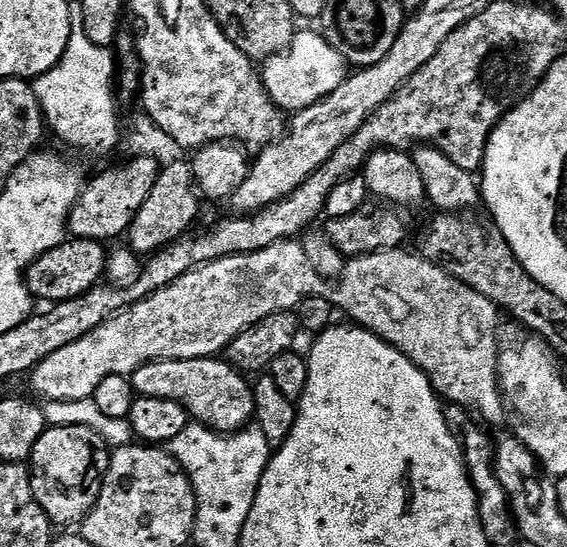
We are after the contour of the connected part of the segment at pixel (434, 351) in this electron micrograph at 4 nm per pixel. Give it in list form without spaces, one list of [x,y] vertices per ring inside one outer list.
[[[298,241],[277,243],[268,249],[229,255],[211,263],[203,263],[172,285],[152,293],[147,299],[126,308],[119,315],[113,315],[98,329],[92,329],[78,341],[72,341],[72,345],[64,345],[64,349],[52,353],[52,357],[44,357],[44,361],[37,363],[33,371],[29,372],[28,380],[34,386],[35,393],[43,395],[43,400],[46,401],[63,403],[93,399],[96,385],[100,385],[104,377],[129,377],[136,369],[146,363],[154,363],[157,359],[209,359],[221,356],[232,340],[252,325],[264,321],[264,317],[281,311],[294,311],[302,299],[324,295],[328,296],[335,309],[341,314],[343,311],[350,318],[347,320],[380,336],[385,343],[407,355],[426,373],[434,390],[447,404],[459,403],[460,406],[475,411],[479,420],[487,419],[482,420],[487,424],[500,422],[506,411],[508,413],[508,403],[498,382],[500,343],[494,340],[494,334],[498,331],[499,307],[488,301],[488,297],[476,293],[476,289],[456,281],[456,277],[444,273],[444,269],[432,265],[421,254],[414,252],[413,255],[406,250],[377,251],[371,255],[347,258],[346,267],[333,286],[322,279],[316,269],[312,269],[302,251],[302,244]]]

